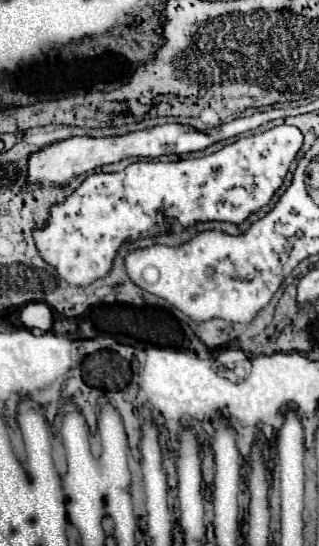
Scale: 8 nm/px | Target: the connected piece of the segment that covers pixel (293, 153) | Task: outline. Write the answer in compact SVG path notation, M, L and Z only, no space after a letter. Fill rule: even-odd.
M279 125L259 135L241 137L211 155L173 163L137 161L119 173L93 173L71 195L67 195L65 201L51 205L45 225L41 229L33 229L35 247L43 261L51 265L61 279L75 287L87 287L111 271L121 245L127 241L151 239L163 233L183 233L187 227L207 221L241 225L251 213L259 211L273 199L275 191L283 185L289 165L297 157L301 145L303 133L297 127Z

